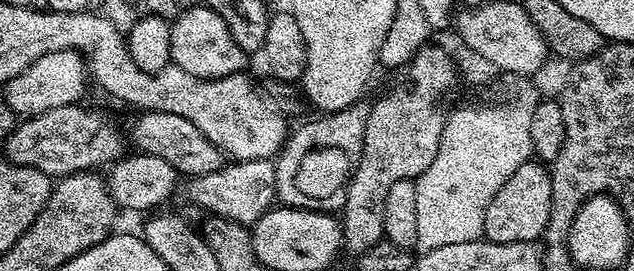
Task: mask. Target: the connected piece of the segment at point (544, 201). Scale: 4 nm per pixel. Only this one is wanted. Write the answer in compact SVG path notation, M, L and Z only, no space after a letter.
M534 160L526 161L493 195L489 211L485 211L483 237L497 243L521 243L522 241L539 241L547 232L549 211L551 210L551 174L542 164Z

